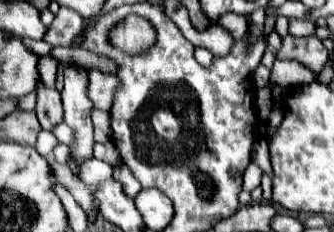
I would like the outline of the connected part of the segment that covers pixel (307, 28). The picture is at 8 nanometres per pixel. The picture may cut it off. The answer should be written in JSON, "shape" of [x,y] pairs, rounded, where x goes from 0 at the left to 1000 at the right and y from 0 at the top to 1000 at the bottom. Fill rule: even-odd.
{"shape":[[[868,82],[868,142],[910,159],[910,151],[946,151],[946,99],[910,99],[892,82]]]}

